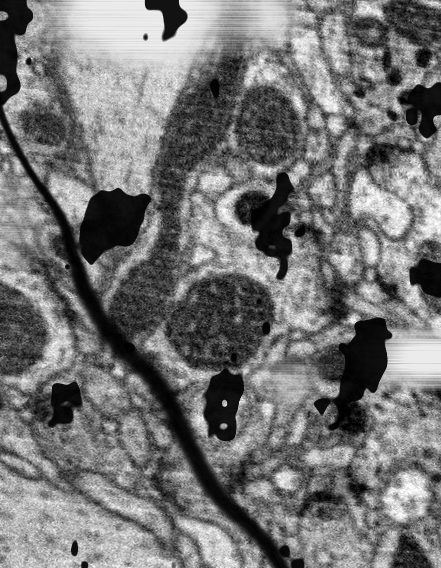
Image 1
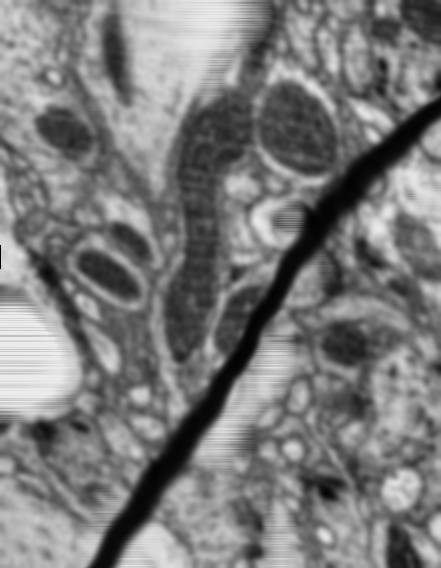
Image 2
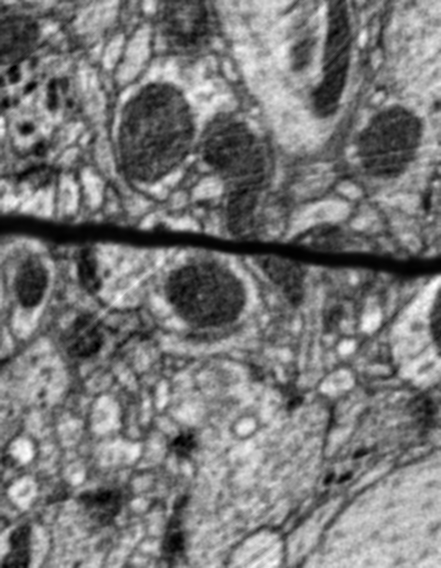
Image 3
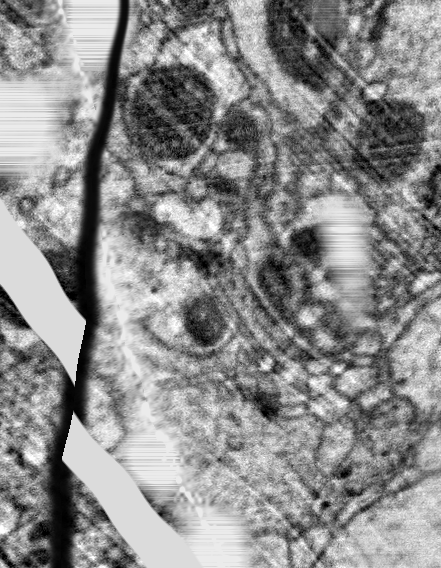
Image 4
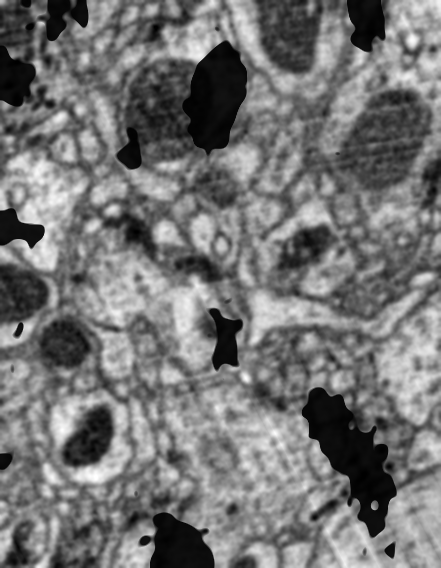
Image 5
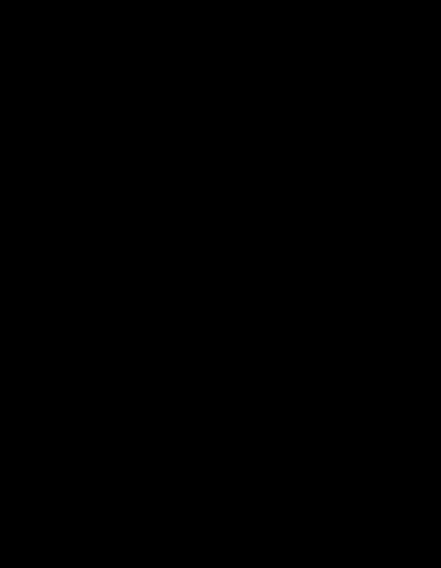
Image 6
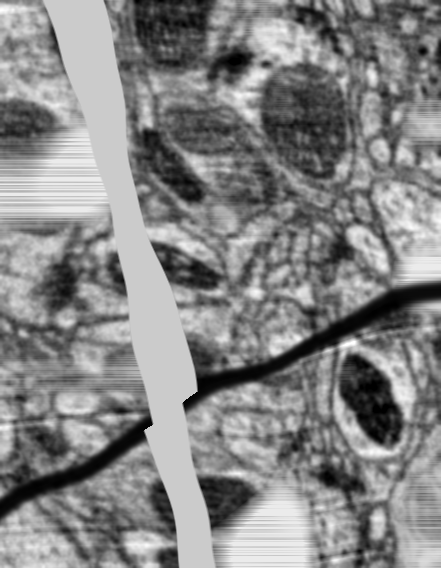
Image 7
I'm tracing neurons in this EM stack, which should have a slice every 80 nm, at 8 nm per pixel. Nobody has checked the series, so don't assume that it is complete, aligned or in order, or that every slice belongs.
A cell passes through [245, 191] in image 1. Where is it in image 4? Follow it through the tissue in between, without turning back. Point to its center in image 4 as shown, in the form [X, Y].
[202, 219]

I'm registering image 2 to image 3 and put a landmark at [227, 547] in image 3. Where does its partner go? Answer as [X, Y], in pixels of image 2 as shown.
[189, 537]

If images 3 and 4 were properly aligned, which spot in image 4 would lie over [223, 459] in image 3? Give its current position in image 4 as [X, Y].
[222, 469]

